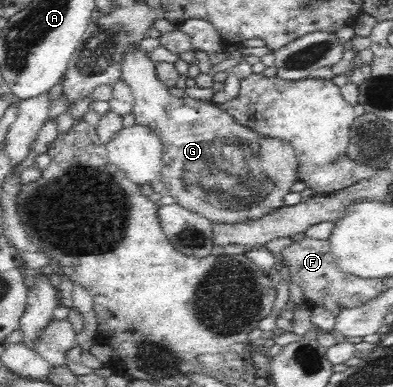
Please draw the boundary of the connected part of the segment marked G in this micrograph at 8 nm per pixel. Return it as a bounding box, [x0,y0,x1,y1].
[122,50,298,224]

